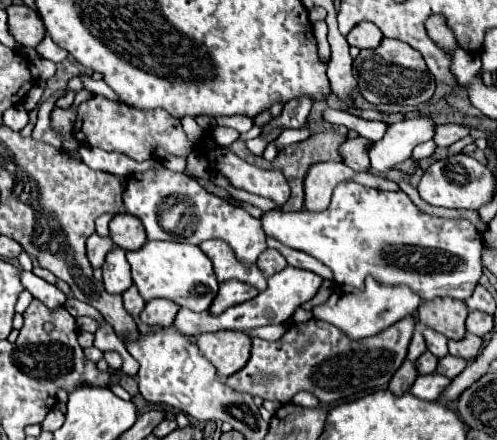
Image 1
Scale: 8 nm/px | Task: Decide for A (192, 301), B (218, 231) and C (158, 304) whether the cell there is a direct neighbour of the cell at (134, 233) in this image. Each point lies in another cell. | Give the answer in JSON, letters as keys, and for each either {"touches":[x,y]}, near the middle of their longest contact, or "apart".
{"A":{"touches":[138,249]},"B":{"touches":[141,222]},"C":"apart"}

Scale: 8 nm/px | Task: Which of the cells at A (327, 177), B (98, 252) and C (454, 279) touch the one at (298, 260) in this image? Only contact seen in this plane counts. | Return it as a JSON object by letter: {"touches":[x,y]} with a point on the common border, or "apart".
{"A":"apart","B":"apart","C":{"touches":[305,253]}}

